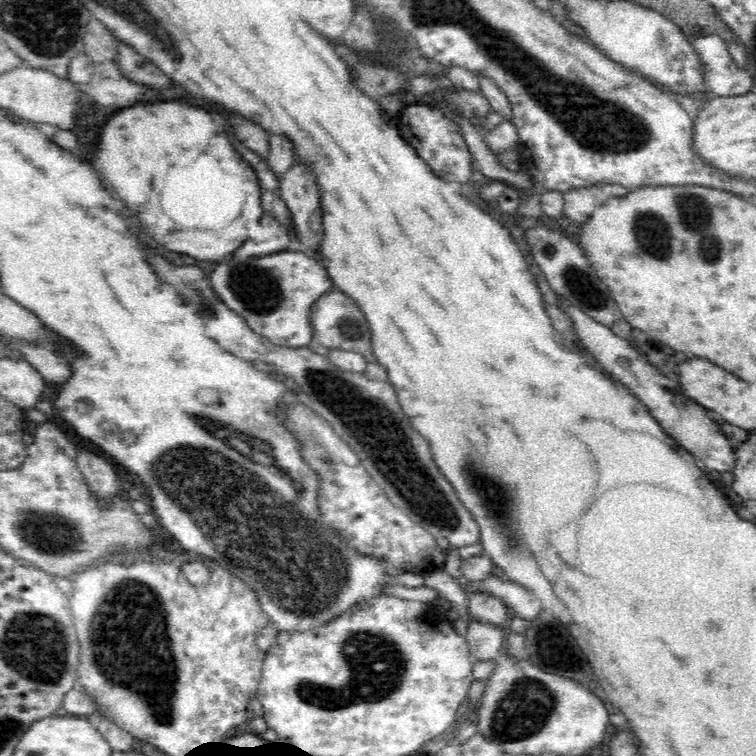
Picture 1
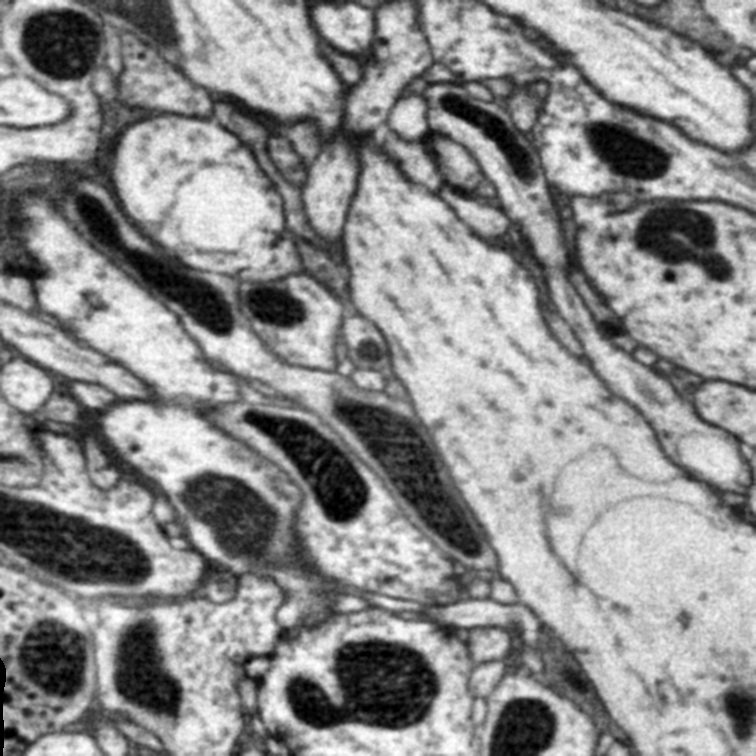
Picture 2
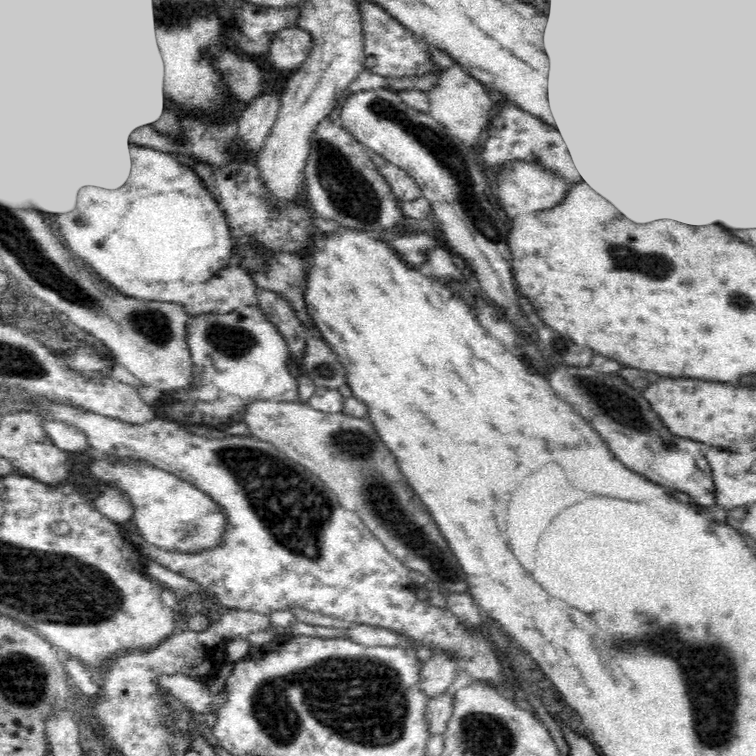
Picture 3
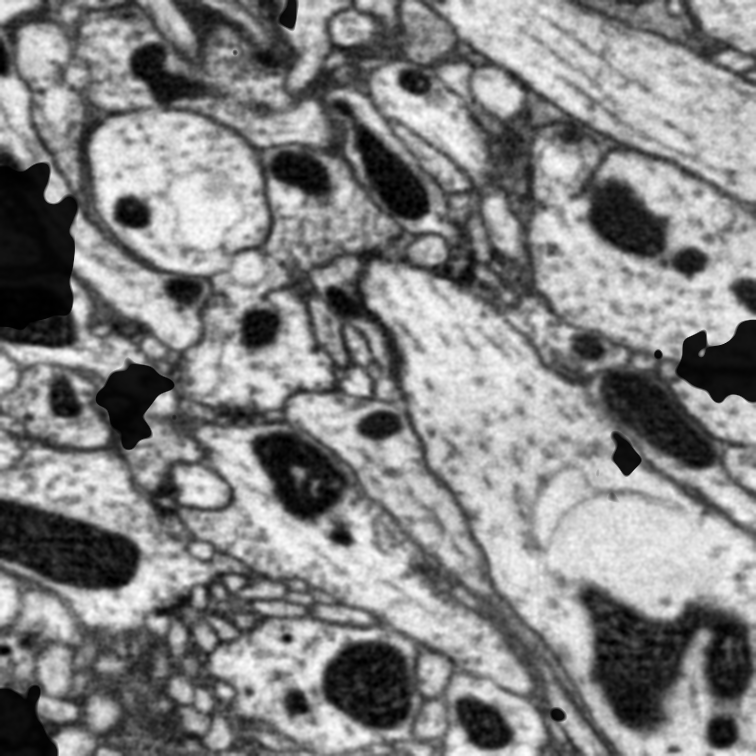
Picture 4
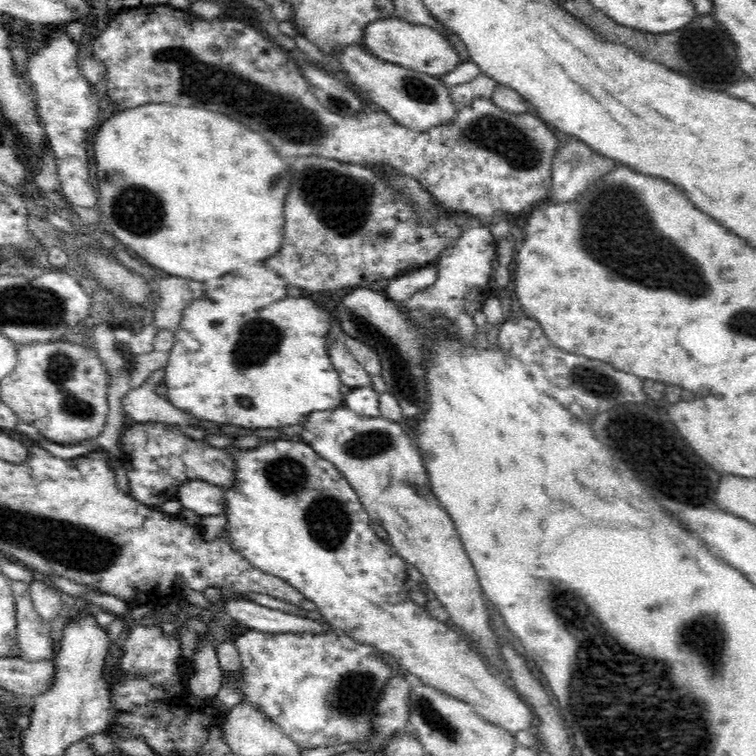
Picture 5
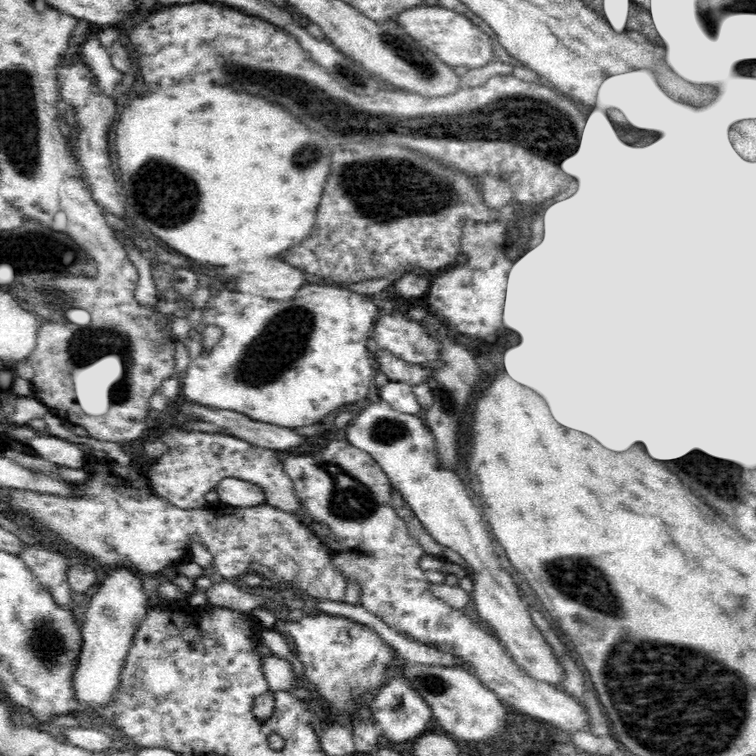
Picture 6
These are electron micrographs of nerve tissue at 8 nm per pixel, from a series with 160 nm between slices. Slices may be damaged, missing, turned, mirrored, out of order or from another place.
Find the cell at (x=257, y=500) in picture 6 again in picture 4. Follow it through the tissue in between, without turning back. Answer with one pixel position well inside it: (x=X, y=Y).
(x=193, y=486)

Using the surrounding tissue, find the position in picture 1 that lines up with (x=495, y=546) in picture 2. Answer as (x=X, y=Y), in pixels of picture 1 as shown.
(x=482, y=527)

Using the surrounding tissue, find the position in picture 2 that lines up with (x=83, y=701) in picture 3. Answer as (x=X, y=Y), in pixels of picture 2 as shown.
(x=114, y=668)

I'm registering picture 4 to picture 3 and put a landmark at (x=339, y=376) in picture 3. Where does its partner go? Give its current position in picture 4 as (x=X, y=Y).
(x=367, y=357)

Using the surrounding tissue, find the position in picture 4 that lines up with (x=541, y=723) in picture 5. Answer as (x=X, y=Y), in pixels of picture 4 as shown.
(x=559, y=701)

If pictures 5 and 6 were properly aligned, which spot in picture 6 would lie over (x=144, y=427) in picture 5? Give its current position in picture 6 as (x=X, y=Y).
(x=173, y=415)

